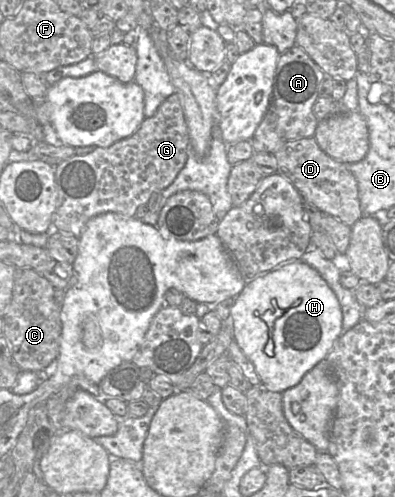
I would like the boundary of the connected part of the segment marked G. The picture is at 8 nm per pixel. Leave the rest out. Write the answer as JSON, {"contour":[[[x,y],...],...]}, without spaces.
{"contour":[[[175,92],[162,102],[153,116],[145,118],[130,137],[109,147],[96,147],[89,154],[74,155],[53,166],[57,187],[57,207],[52,227],[79,239],[87,223],[101,214],[112,212],[125,217],[135,217],[140,205],[146,204],[153,193],[160,193],[174,181],[188,159],[189,149],[190,136],[183,111],[182,95]]]}

